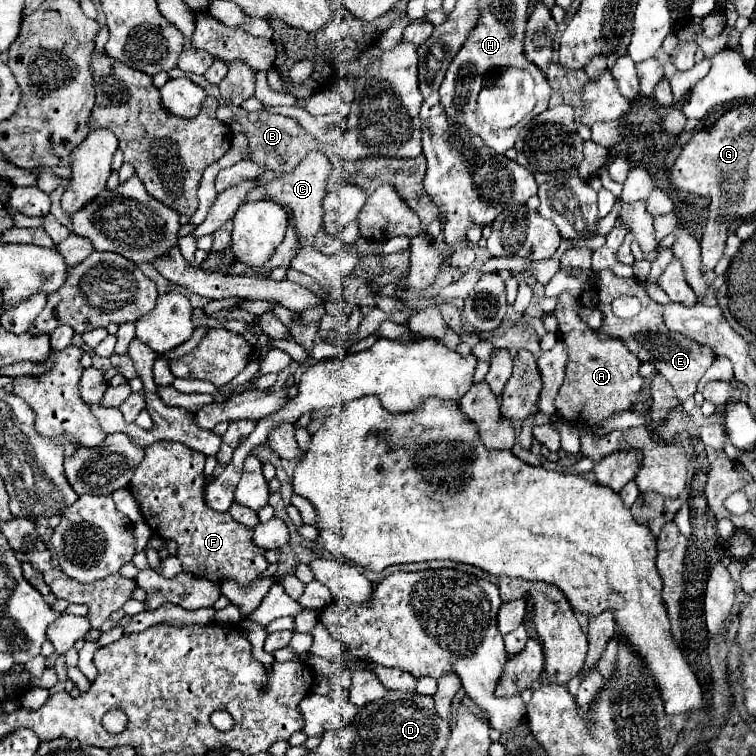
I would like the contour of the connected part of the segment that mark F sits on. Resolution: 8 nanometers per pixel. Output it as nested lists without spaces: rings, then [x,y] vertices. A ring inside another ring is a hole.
[[[155,441],[153,445],[149,445],[145,449],[145,457],[139,463],[139,467],[135,469],[133,479],[129,483],[129,491],[137,499],[139,509],[143,513],[143,519],[153,529],[153,533],[161,535],[161,537],[175,539],[179,543],[179,549],[177,549],[175,557],[181,561],[185,573],[191,573],[195,577],[205,577],[213,583],[235,581],[237,585],[245,587],[245,585],[253,583],[255,579],[259,579],[263,575],[263,571],[269,567],[269,561],[265,559],[265,551],[261,547],[255,547],[255,543],[251,543],[253,529],[243,527],[241,523],[235,523],[235,519],[231,519],[229,511],[219,513],[219,511],[207,507],[203,465],[205,465],[205,455],[203,453],[193,451],[193,449],[185,447],[183,443]]]

